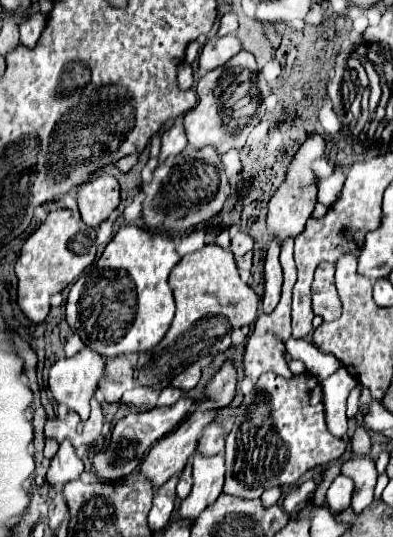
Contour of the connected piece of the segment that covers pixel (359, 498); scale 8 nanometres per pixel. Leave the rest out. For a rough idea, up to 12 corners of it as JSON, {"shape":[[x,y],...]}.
{"shape":[[370,456],[342,462],[340,474],[354,480],[352,510],[374,498],[376,468]]}

